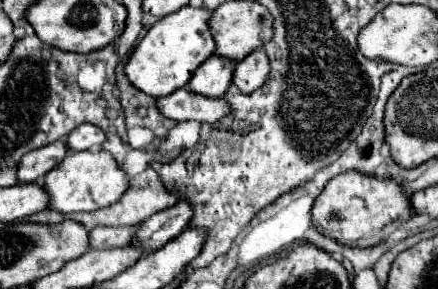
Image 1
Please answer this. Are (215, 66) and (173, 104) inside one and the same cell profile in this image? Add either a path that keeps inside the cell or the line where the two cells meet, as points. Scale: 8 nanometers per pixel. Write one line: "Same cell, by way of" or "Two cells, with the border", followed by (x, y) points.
Two cells, with the border (186, 87), (189, 88), (189, 90), (192, 91), (192, 93), (196, 93), (196, 95), (205, 95), (206, 97), (211, 97), (212, 99), (223, 97)

